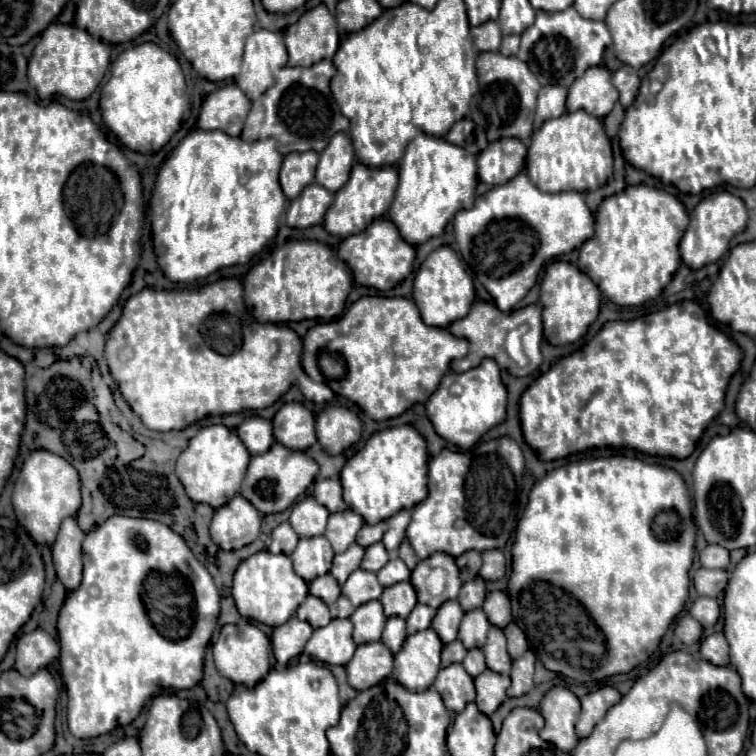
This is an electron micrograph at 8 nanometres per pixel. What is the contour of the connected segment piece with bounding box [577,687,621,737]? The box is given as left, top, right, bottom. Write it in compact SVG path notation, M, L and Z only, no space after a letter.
M601 687L593 693L587 693L581 701L583 711L579 715L577 721L577 735L579 737L587 737L589 731L593 731L593 727L605 717L605 711L617 703L621 699L621 693L615 687Z

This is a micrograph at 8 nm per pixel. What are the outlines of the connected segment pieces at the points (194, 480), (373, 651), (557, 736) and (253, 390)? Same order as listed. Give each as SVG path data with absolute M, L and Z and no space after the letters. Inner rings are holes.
M211 425L203 427L191 441L189 447L179 455L175 473L179 481L183 483L187 495L197 503L207 503L213 509L225 505L233 495L239 493L241 481L245 477L247 465L249 465L249 451L241 443L239 435L225 427L225 425Z
M363 643L357 647L353 659L345 665L349 685L357 691L365 691L389 677L393 667L393 653L381 643Z
M553 687L545 693L539 711L545 717L545 727L541 739L561 747L561 751L571 751L579 737L575 735L575 721L579 715L579 699L567 687Z
M221 278L211 285L203 285L195 289L169 291L145 287L143 291L127 299L119 321L109 331L107 345L105 345L105 359L125 401L141 417L141 421L155 431L183 429L207 415L225 415L225 413L239 413L245 409L255 411L255 409L271 407L303 373L301 337L285 325L259 323L251 319L247 309L243 307L243 286L237 278ZM233 315L243 317L245 323L243 343L241 343L241 321Z

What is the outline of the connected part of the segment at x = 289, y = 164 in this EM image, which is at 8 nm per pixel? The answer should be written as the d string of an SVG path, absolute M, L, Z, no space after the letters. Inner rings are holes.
M315 151L289 153L283 159L279 183L287 199L295 199L309 183L313 183L319 155Z

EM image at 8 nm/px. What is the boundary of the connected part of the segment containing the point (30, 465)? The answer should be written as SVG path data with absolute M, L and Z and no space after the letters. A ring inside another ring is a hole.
M47 449L31 451L21 467L21 473L13 489L13 509L17 521L29 531L29 535L39 545L51 545L51 541L59 531L61 519L65 519L65 515L75 515L79 507L81 493L79 493L79 475L75 467Z

